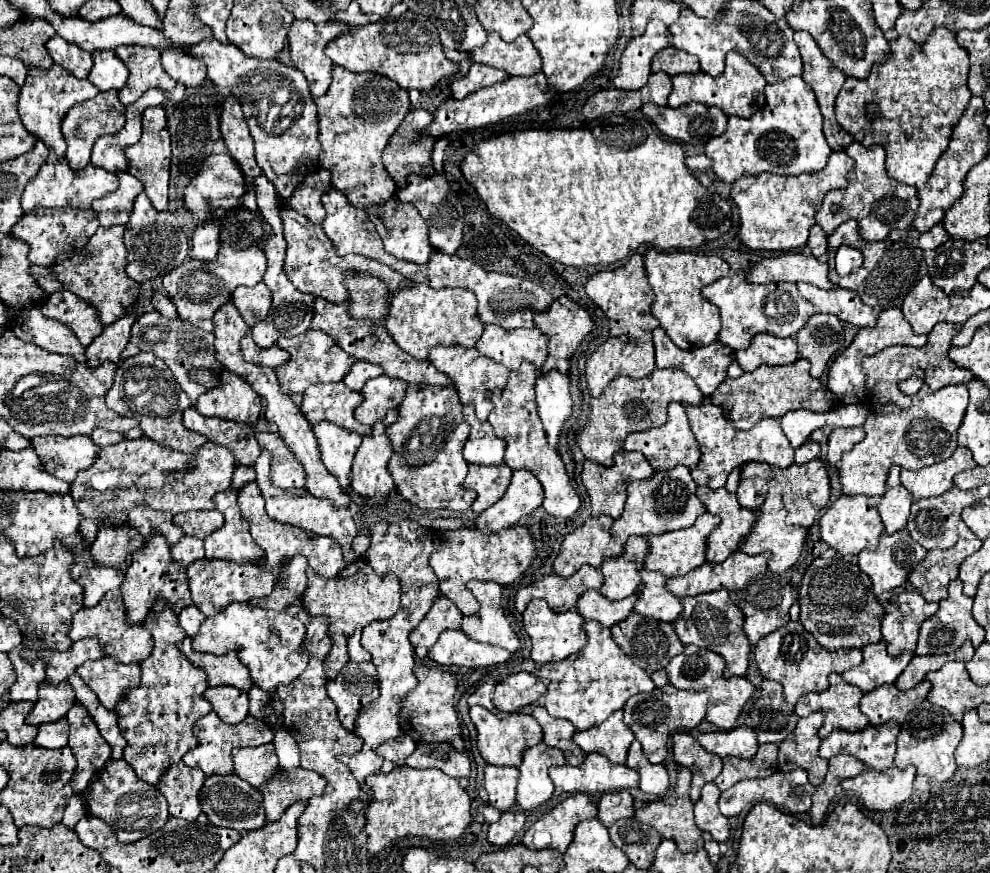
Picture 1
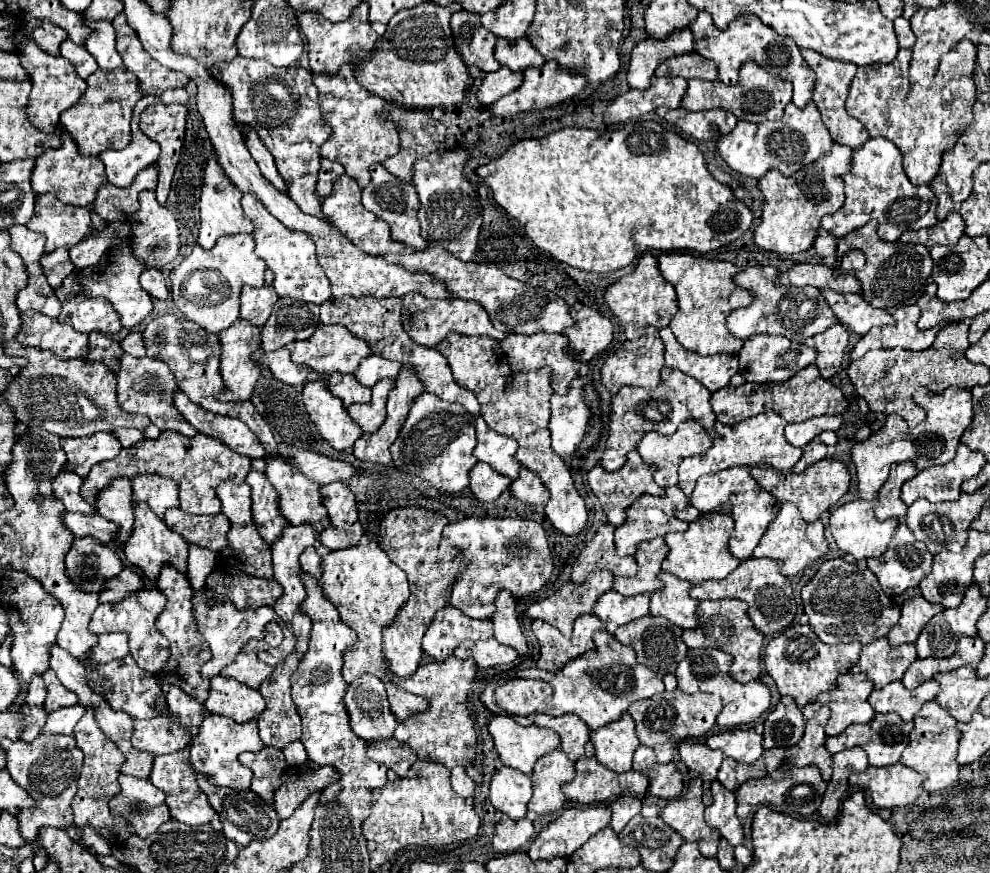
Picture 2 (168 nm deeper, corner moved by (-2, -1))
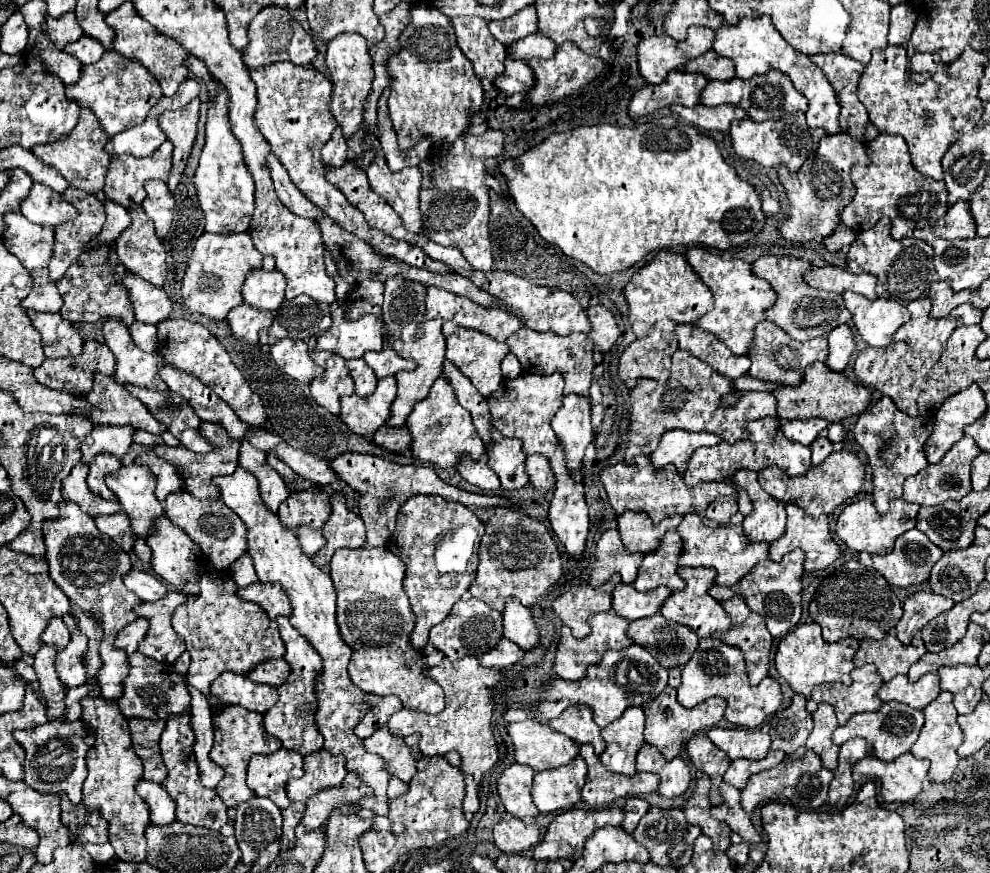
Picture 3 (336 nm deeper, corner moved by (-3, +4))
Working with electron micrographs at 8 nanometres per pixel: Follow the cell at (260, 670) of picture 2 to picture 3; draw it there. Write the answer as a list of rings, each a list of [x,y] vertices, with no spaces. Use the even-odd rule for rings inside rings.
[[[282,658],[278,660],[268,660],[268,662],[262,662],[258,664],[250,674],[248,678],[252,682],[262,682],[262,684],[272,684],[272,686],[280,686],[286,682],[288,674],[290,674],[290,666],[288,662],[284,662]]]

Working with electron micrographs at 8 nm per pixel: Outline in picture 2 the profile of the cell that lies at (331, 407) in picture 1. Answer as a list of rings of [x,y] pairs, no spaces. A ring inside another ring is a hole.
[[[331,375],[327,387],[335,397],[341,397],[345,407],[371,399],[371,389],[357,383],[355,375]]]

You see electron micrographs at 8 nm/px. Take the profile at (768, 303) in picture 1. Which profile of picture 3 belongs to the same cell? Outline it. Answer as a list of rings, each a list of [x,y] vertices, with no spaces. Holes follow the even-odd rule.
[[[764,256],[752,264],[752,272],[768,280],[778,294],[776,304],[766,312],[768,320],[778,324],[786,334],[790,334],[794,340],[800,342],[826,336],[836,326],[846,324],[852,318],[848,308],[844,306],[842,294],[814,290],[804,282],[804,274],[808,270],[812,270],[812,264],[804,258],[794,258],[794,256]]]

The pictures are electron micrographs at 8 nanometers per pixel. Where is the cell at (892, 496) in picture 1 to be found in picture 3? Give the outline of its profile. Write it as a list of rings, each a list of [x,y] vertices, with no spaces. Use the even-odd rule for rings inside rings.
[[[882,396],[876,404],[872,404],[866,412],[860,414],[860,418],[854,426],[856,442],[868,454],[870,466],[874,470],[874,490],[872,490],[872,494],[874,494],[874,504],[876,504],[878,512],[886,512],[890,500],[902,498],[902,484],[908,476],[914,476],[922,468],[928,466],[924,444],[932,434],[934,422],[922,420],[914,426],[916,430],[906,430],[904,416],[906,414],[902,414],[888,396]]]

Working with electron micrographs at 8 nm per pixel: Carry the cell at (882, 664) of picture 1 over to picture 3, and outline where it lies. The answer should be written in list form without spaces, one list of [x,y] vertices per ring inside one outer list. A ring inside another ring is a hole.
[[[886,634],[882,640],[864,640],[856,658],[860,664],[876,664],[880,676],[884,680],[890,680],[896,674],[908,674],[908,668],[922,654],[926,654],[922,638],[912,640],[910,644],[902,644],[894,634]]]

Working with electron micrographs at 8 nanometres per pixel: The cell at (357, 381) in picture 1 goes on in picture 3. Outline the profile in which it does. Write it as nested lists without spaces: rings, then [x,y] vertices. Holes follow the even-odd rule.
[[[386,346],[382,352],[368,352],[368,354],[364,354],[364,360],[374,370],[374,374],[378,378],[394,376],[400,370],[414,370],[416,368],[416,362],[400,358],[390,346]]]

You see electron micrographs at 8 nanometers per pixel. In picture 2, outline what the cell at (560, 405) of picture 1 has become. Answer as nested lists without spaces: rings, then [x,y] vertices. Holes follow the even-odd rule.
[[[569,389],[567,395],[551,395],[551,449],[561,455],[569,457],[577,451],[583,435],[587,431],[589,421],[589,407],[583,401],[581,391]]]

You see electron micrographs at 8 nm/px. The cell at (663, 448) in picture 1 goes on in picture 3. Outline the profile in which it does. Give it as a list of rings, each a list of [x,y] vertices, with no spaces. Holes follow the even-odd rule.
[[[670,430],[662,436],[658,448],[650,454],[652,466],[656,470],[664,468],[666,464],[674,464],[678,472],[688,468],[688,460],[698,446],[714,446],[720,438],[710,432],[684,432],[684,430]]]

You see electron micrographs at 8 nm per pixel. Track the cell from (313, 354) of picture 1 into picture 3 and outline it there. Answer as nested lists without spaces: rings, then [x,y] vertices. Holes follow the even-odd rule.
[[[344,304],[332,308],[332,326],[318,338],[318,350],[328,350],[344,360],[362,358],[366,352],[384,348],[384,324],[376,314],[364,314],[358,320],[346,320]]]

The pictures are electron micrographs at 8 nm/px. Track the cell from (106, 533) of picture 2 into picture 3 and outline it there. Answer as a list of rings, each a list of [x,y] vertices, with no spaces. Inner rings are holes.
[[[118,512],[112,516],[98,516],[96,526],[102,534],[110,536],[120,548],[124,548],[128,554],[132,554],[132,542],[136,542],[136,536],[132,534],[132,526],[124,512]]]

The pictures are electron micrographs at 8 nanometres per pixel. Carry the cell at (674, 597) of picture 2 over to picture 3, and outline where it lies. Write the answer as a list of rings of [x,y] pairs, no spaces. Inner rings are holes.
[[[680,568],[680,578],[686,580],[686,588],[684,590],[676,590],[672,592],[672,598],[668,598],[660,610],[660,614],[668,620],[674,620],[678,624],[688,626],[690,630],[694,630],[698,634],[698,638],[710,638],[716,632],[724,634],[730,630],[732,622],[726,614],[726,610],[720,606],[718,600],[714,600],[708,590],[710,586],[714,586],[716,580],[716,570],[712,568]]]

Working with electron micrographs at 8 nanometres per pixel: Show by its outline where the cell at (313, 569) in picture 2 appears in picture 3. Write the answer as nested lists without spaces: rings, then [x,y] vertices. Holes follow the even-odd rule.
[[[300,526],[298,538],[300,538],[302,550],[308,556],[314,556],[324,546],[324,534],[322,534],[322,530],[312,530],[312,526]]]

